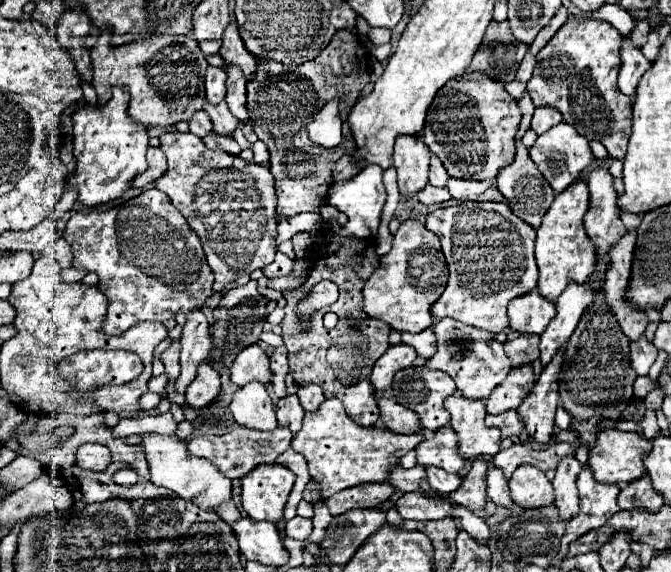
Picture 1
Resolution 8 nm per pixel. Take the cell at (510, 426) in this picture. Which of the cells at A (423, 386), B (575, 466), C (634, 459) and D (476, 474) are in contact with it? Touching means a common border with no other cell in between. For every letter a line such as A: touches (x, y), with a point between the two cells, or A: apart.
A: apart
B: apart
C: apart
D: apart

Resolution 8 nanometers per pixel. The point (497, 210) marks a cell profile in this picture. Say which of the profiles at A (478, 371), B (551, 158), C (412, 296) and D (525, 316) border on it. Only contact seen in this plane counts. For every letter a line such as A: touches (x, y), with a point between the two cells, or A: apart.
A: touches (464, 323)
B: apart
C: touches (446, 265)
D: touches (509, 301)

